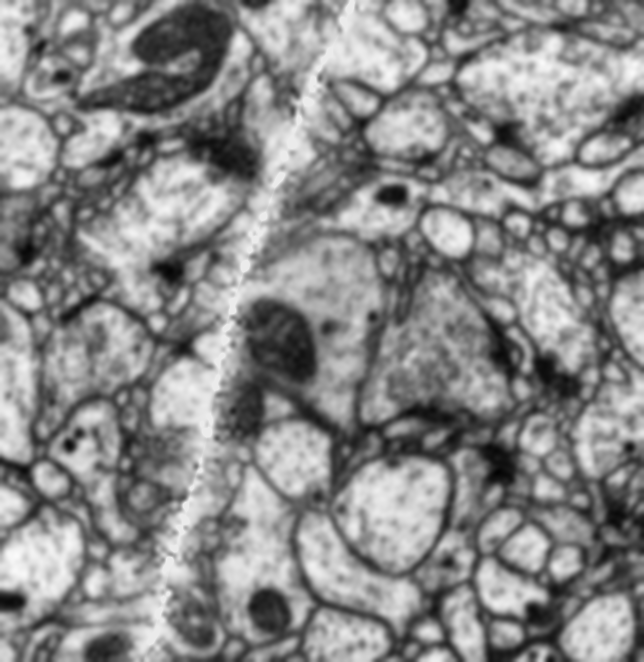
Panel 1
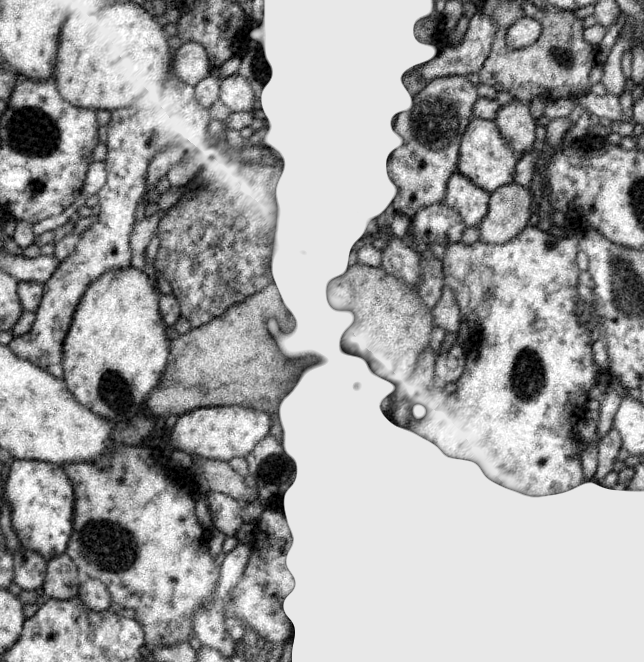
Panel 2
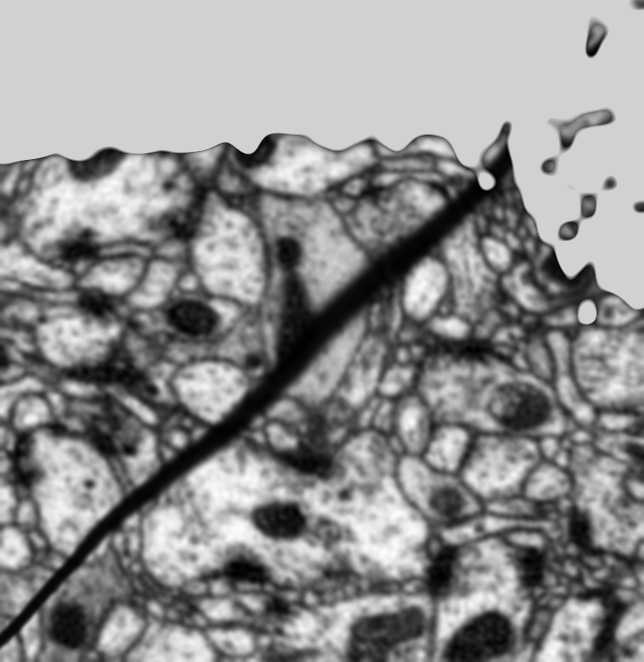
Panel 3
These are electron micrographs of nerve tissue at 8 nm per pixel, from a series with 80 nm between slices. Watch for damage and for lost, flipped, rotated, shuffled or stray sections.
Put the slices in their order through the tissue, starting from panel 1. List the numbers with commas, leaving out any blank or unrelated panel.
1, 3, 2

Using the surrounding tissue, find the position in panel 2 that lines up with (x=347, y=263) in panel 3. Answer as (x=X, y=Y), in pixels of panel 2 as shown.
(x=243, y=329)

